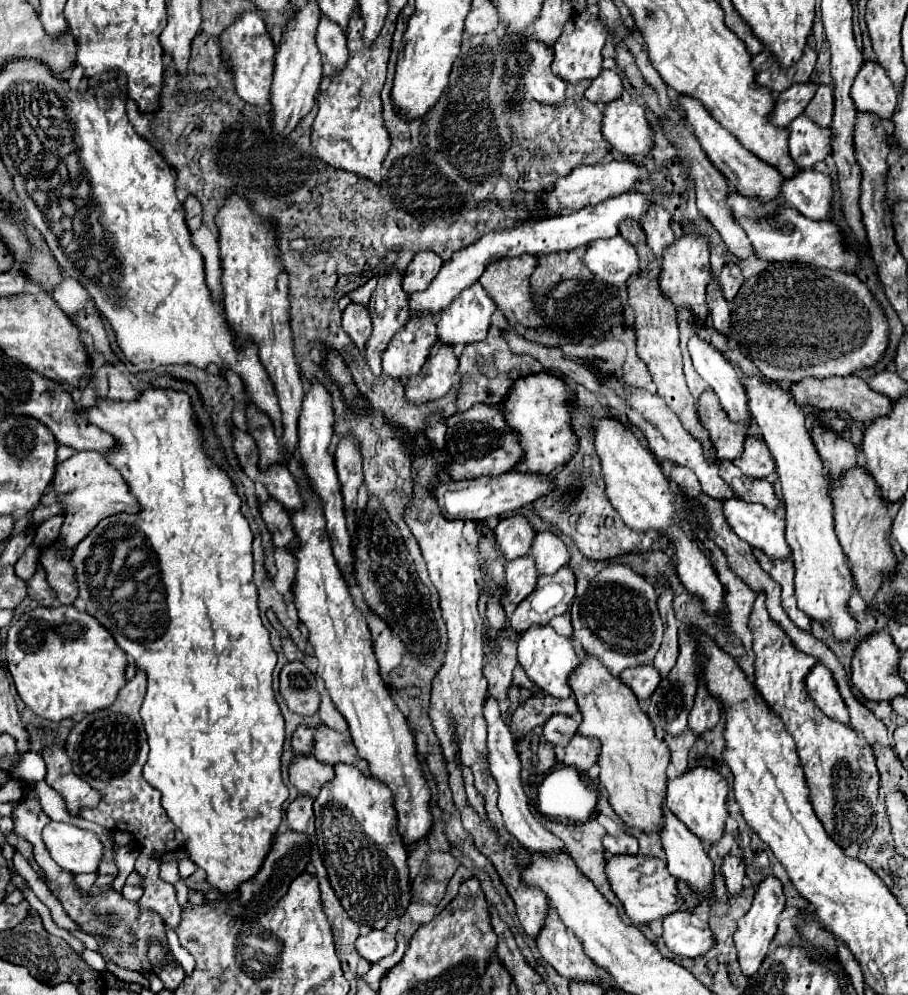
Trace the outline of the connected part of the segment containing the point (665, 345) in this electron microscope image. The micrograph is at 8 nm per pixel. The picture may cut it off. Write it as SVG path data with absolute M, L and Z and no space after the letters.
M623 221L621 223L621 235L637 249L639 255L639 267L641 267L641 275L633 277L629 281L629 305L635 313L635 337L637 337L637 355L645 361L653 383L657 385L657 395L661 399L665 399L665 403L677 413L681 425L693 435L693 439L701 441L701 445L705 445L705 457L709 457L709 463L717 463L713 445L709 441L709 433L701 427L699 419L697 419L697 409L695 409L695 399L687 389L685 383L685 375L683 375L683 365L681 365L681 349L679 349L679 329L677 329L677 309L663 299L661 289L657 285L657 277L659 277L659 263L655 259L655 255L651 253L651 249L645 245L645 233L639 225L639 221Z

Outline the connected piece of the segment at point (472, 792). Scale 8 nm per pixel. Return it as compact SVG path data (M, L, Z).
M461 765L461 771L463 771L463 779L465 779L465 789L467 789L467 801L469 805L477 811L477 815L485 821L485 805L483 805L483 797L481 793L477 793L475 785L473 785L473 773L469 767Z

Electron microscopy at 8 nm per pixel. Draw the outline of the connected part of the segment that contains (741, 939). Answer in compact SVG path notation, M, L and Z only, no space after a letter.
M767 875L765 879L759 881L757 889L755 889L755 897L753 897L753 905L749 909L749 913L745 917L741 917L737 921L737 931L733 935L735 939L735 947L739 951L739 965L741 965L741 971L751 977L757 973L757 969L761 967L761 961L763 957L767 955L769 951L769 943L773 939L773 935L777 933L777 917L779 913L783 911L785 907L785 893L783 893L783 883L773 877L773 875Z

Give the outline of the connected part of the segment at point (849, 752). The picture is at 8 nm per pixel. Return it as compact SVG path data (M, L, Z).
M757 595L755 599L749 617L749 629L753 633L753 651L757 657L755 687L763 695L763 699L773 705L777 715L783 719L785 729L797 743L797 753L805 771L807 787L811 791L815 815L823 823L827 835L841 849L861 845L875 829L879 803L879 771L875 767L873 749L849 725L833 721L813 705L809 695L805 693L803 679L807 671L817 663L817 659L793 647L791 639L769 617L763 595Z

